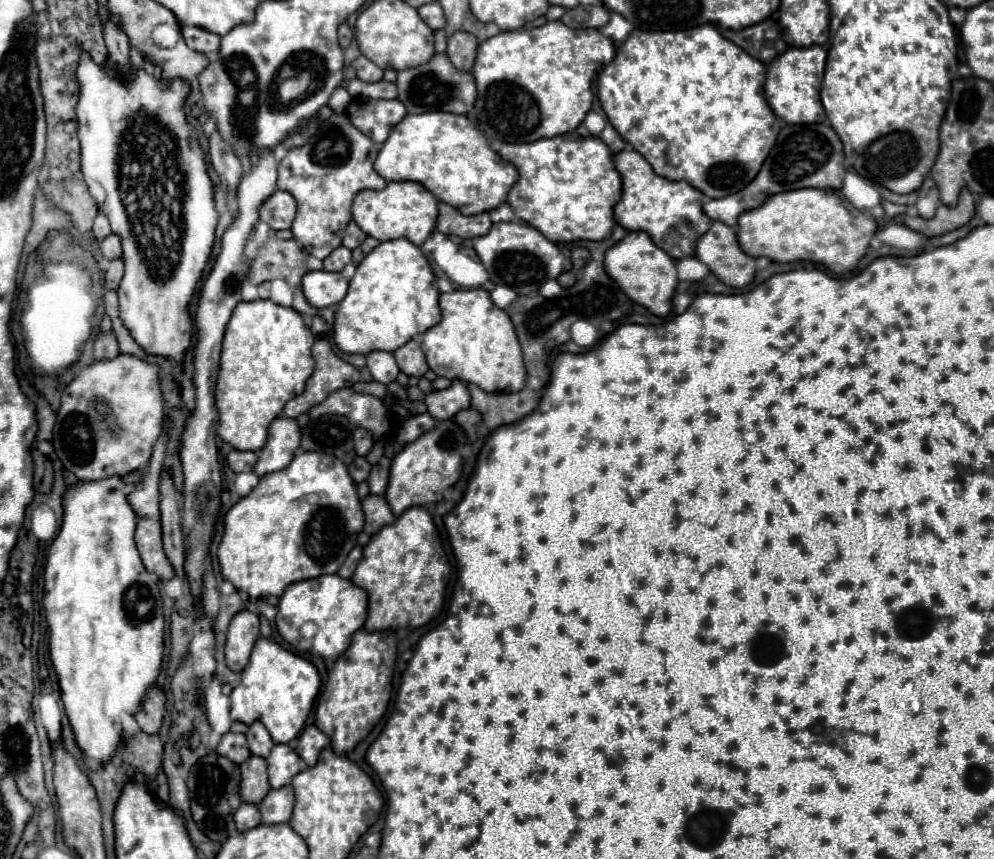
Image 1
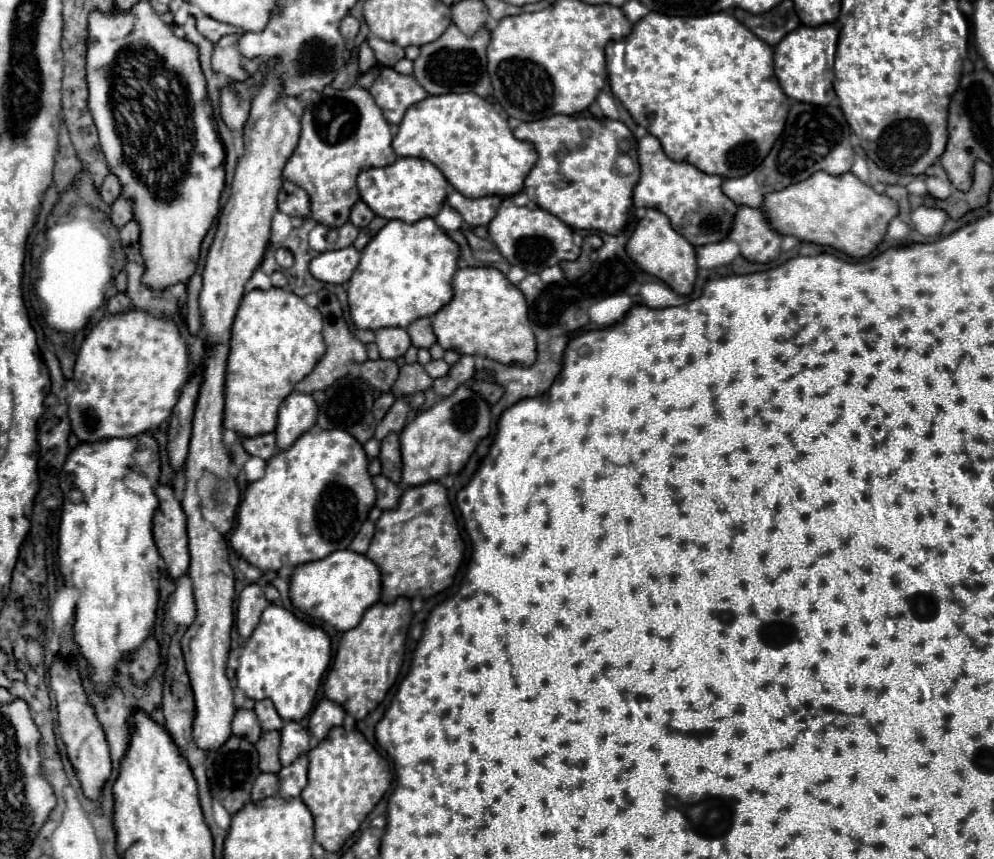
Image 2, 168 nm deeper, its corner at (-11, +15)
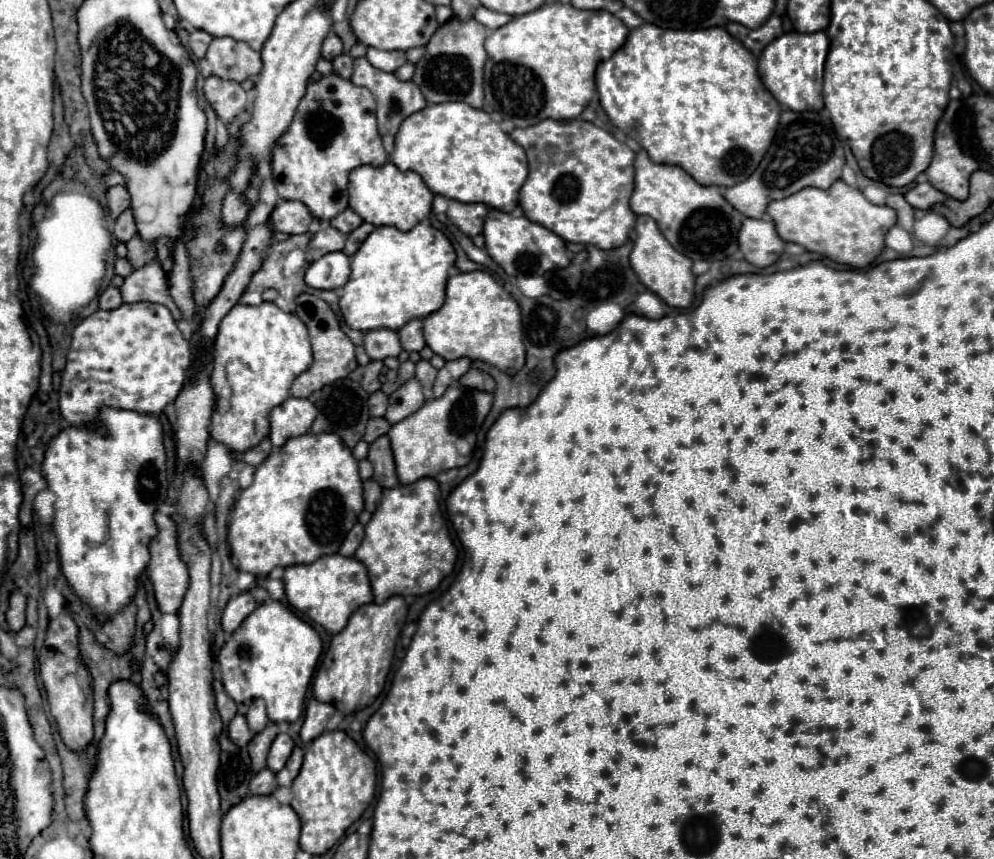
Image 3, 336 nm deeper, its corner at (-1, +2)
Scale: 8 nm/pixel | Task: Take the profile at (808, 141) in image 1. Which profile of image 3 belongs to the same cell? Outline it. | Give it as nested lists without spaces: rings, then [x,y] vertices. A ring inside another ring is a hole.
[[[791,112],[781,114],[779,130],[765,158],[757,170],[737,186],[731,186],[723,192],[725,200],[749,218],[761,218],[765,208],[773,200],[787,198],[807,186],[827,190],[835,180],[841,178],[841,168],[845,166],[843,146],[833,130],[831,120],[821,112]]]

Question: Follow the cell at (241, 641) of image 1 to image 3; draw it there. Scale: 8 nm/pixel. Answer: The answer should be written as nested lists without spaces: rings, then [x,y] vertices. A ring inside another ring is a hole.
[[[243,592],[235,598],[231,598],[225,606],[225,612],[223,612],[223,618],[221,618],[221,624],[223,624],[223,630],[225,634],[233,634],[241,622],[257,608],[257,602],[253,600],[253,596],[249,592]]]

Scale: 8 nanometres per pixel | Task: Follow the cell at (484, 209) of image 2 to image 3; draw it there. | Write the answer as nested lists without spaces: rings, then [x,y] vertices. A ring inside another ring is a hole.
[[[451,200],[447,216],[463,234],[473,238],[473,236],[481,234],[487,212],[489,212],[489,208],[485,204],[463,204],[463,202]]]

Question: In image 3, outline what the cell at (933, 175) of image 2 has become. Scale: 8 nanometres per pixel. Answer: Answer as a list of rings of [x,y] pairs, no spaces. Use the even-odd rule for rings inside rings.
[[[929,182],[917,184],[915,188],[911,188],[911,190],[905,194],[905,200],[907,200],[913,208],[919,208],[919,210],[927,210],[927,208],[931,208],[933,204],[943,202],[945,198],[947,198],[947,196],[941,194],[937,188],[933,188]]]

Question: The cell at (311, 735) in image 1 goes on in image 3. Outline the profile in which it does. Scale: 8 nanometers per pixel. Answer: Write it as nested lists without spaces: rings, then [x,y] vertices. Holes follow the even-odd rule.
[[[311,698],[307,704],[307,710],[305,710],[305,722],[301,728],[301,742],[307,744],[307,742],[315,740],[317,736],[321,736],[327,730],[327,722],[333,714],[335,714],[333,706]]]

